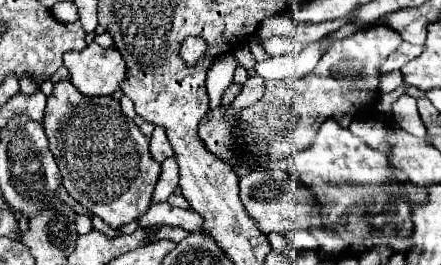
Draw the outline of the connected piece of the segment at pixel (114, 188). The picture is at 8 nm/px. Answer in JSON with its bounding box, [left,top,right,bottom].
[43,80,161,228]

